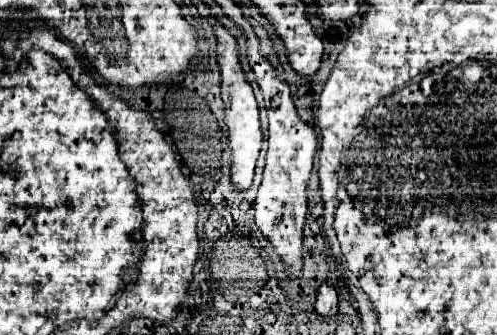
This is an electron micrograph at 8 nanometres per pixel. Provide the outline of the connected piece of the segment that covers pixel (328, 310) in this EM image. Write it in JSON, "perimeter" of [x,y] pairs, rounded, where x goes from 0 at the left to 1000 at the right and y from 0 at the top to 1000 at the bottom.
{"perimeter":[[[650,845],[650,851],[642,857],[634,928],[638,928],[646,946],[674,946],[674,940],[682,940],[678,869],[674,869],[662,845]]]}

